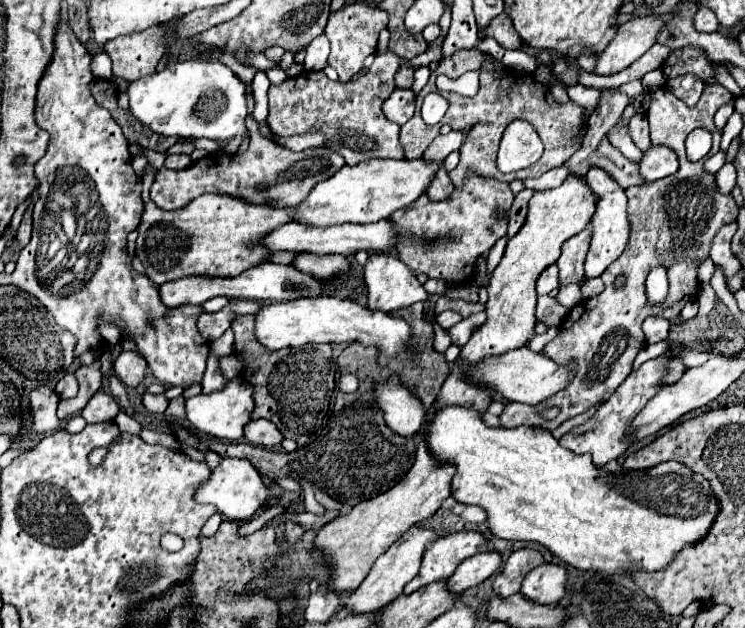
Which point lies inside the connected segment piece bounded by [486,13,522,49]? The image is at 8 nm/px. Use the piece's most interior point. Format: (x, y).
(502, 30)

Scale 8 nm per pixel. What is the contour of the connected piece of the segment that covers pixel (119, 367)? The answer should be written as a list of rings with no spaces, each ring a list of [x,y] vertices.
[[[122,351],[114,361],[114,373],[124,385],[138,385],[146,373],[146,359],[138,351]]]

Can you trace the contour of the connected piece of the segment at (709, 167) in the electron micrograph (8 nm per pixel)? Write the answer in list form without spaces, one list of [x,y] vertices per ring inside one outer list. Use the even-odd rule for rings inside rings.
[[[718,151],[716,155],[712,155],[704,161],[704,169],[710,173],[716,173],[724,163],[726,163],[726,151]]]

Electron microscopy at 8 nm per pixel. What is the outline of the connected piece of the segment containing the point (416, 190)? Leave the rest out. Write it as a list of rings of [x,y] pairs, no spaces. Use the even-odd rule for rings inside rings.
[[[368,159],[354,167],[344,165],[330,179],[320,181],[314,191],[296,207],[294,221],[328,227],[340,223],[374,223],[390,217],[394,211],[408,207],[422,193],[428,191],[430,183],[444,169],[444,161],[420,159]]]

